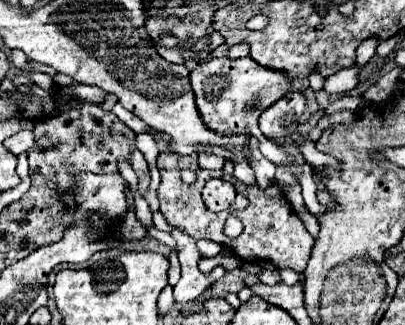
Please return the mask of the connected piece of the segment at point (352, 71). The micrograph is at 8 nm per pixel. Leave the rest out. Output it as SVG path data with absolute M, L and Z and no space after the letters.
M356 63L350 67L344 67L336 75L330 75L326 79L324 89L328 93L348 93L358 85L358 75L360 75L360 67Z

